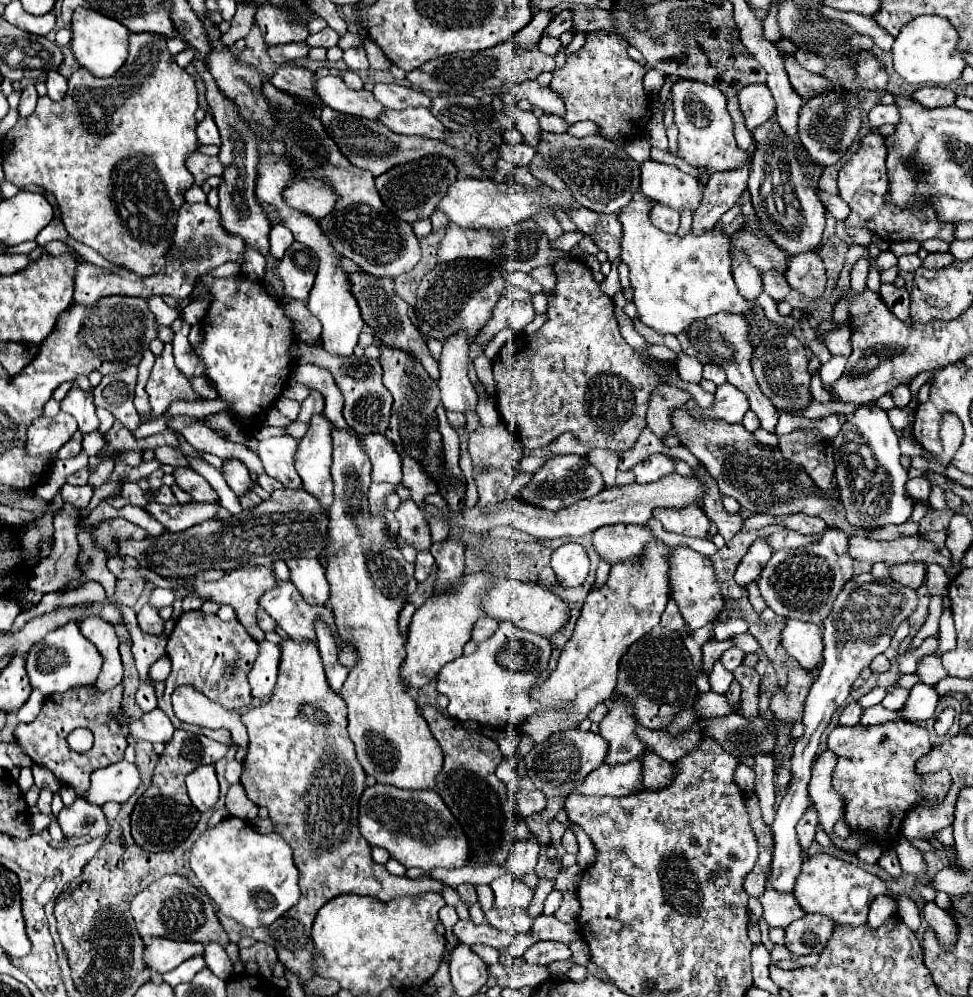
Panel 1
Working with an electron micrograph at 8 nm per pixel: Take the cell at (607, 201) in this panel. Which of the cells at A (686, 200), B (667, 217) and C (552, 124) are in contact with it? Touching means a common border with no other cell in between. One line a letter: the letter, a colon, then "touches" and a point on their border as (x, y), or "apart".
A: touches (640, 177)
B: apart
C: touches (554, 132)

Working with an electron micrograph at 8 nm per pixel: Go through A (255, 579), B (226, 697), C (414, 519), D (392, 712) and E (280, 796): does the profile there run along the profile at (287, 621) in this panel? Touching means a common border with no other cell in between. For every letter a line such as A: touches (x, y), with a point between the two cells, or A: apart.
A: touches (265, 591)
B: apart
C: apart
D: touches (332, 614)
E: touches (301, 639)

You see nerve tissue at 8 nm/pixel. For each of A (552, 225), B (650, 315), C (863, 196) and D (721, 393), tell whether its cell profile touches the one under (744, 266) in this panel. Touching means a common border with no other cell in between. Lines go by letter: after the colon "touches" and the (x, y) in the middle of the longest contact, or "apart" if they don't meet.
A: apart
B: touches (732, 277)
C: apart
D: apart

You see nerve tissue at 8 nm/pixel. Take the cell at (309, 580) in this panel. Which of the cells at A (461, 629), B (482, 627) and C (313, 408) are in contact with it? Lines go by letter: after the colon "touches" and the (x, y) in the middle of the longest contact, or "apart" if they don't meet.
A: apart
B: apart
C: apart

